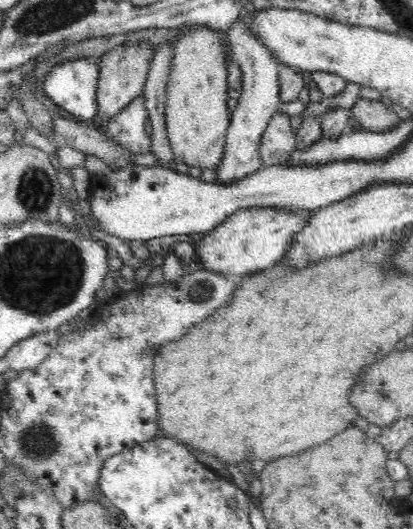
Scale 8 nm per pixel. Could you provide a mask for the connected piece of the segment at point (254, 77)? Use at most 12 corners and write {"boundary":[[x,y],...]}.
{"boundary":[[239,16],[225,31],[241,69],[217,181],[264,164],[260,145],[278,112],[277,59]]}

